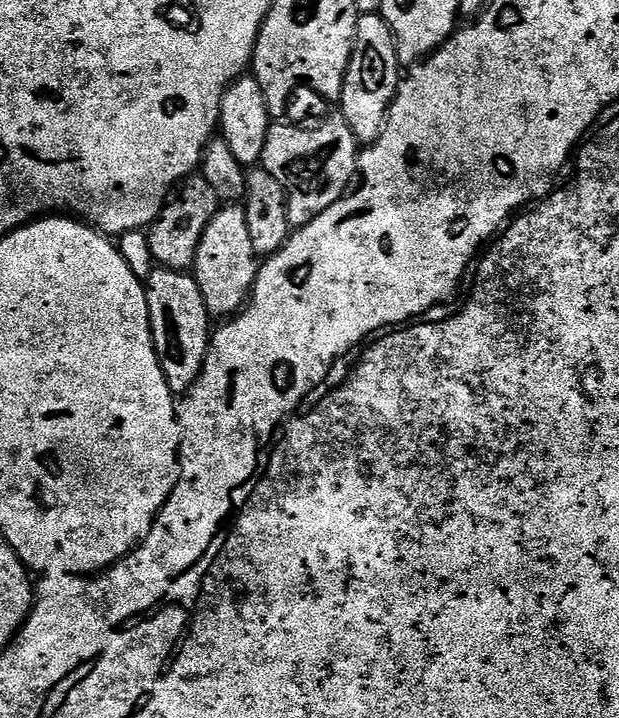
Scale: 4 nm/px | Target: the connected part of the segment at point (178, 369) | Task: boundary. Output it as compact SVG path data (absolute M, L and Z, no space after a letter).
M153 267L148 275L146 306L152 323L156 353L173 394L183 394L192 387L204 365L210 339L210 317L195 275L174 268Z

